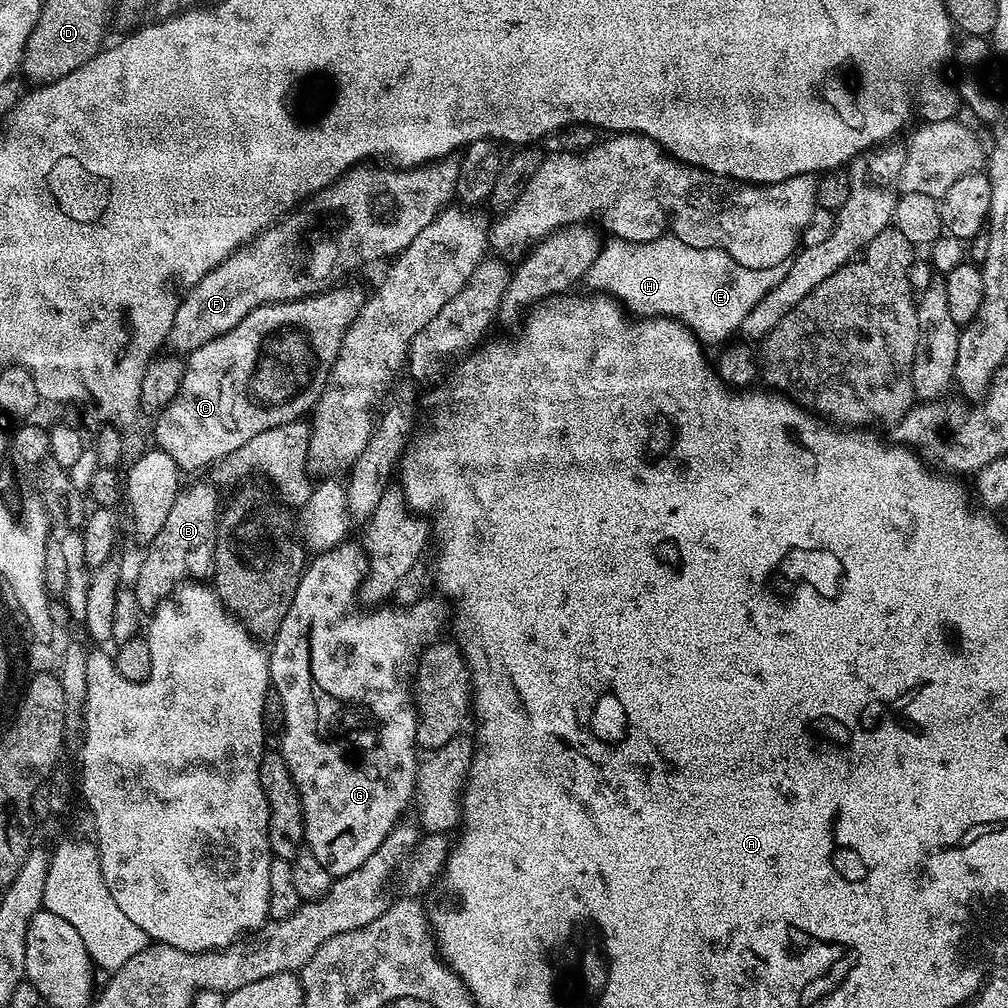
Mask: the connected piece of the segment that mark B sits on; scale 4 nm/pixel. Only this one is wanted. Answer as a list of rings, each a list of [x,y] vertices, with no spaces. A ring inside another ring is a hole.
[[[208,484],[181,487],[180,493],[174,498],[174,506],[170,506],[170,514],[162,525],[162,530],[158,530],[150,542],[149,548],[152,549],[145,554],[144,561],[136,572],[134,591],[141,609],[155,609],[157,604],[169,599],[170,593],[187,577],[184,575],[191,568],[207,569],[211,565],[216,549],[219,504],[215,490]]]

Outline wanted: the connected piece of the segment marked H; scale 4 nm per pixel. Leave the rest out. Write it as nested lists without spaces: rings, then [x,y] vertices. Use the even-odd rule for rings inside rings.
[[[609,239],[590,268],[586,284],[593,293],[607,294],[629,313],[676,312],[700,332],[700,256],[680,248],[676,240],[660,240],[660,244],[636,248],[625,240]]]

